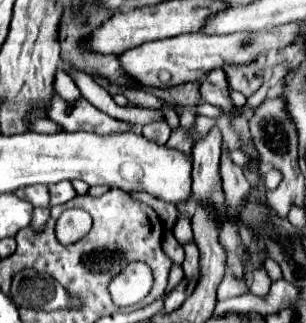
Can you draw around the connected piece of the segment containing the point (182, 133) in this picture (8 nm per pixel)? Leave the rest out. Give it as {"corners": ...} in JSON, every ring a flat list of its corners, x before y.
{"corners":[[178,126,176,130,172,130,166,146,174,146,174,149,182,150,182,152,191,156,193,144,194,142,192,142,192,134,190,134,190,130]]}

